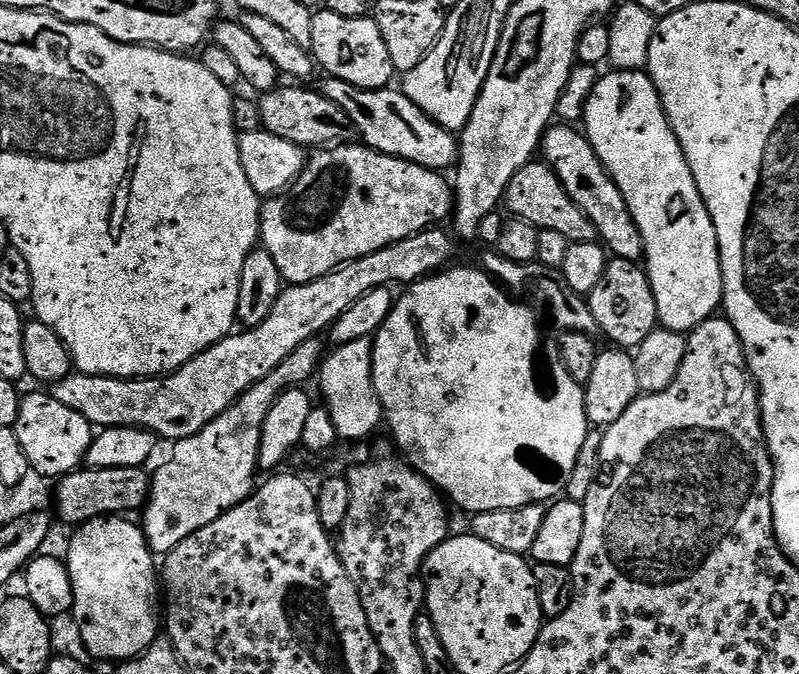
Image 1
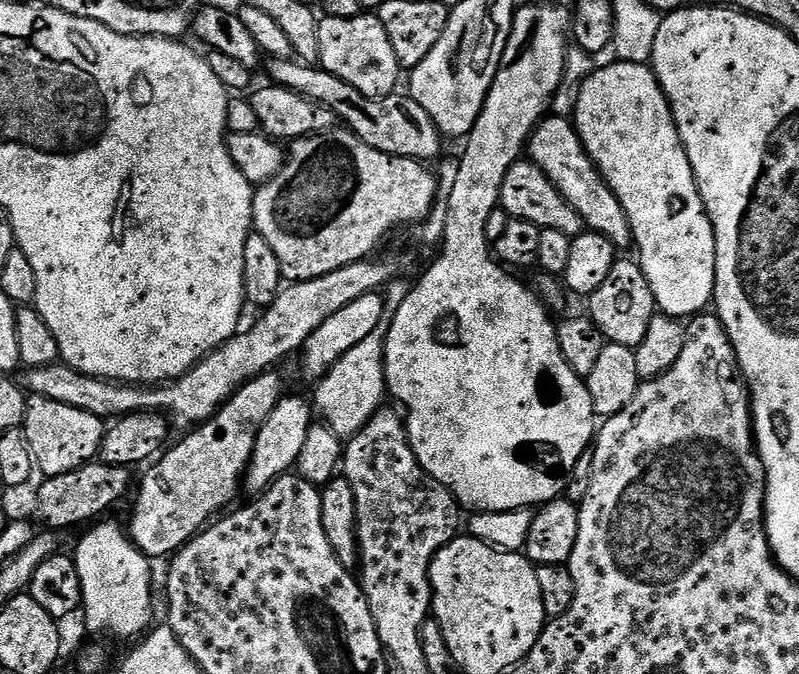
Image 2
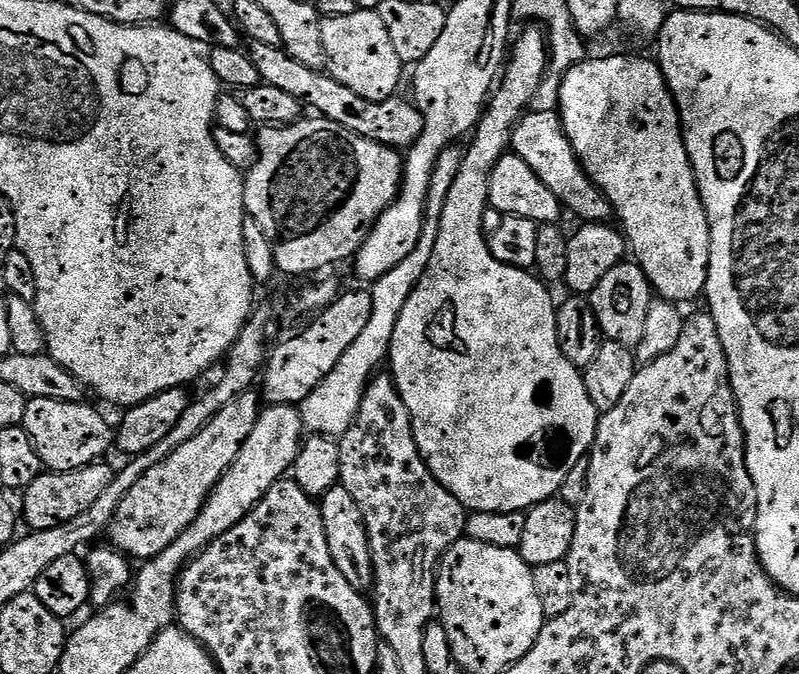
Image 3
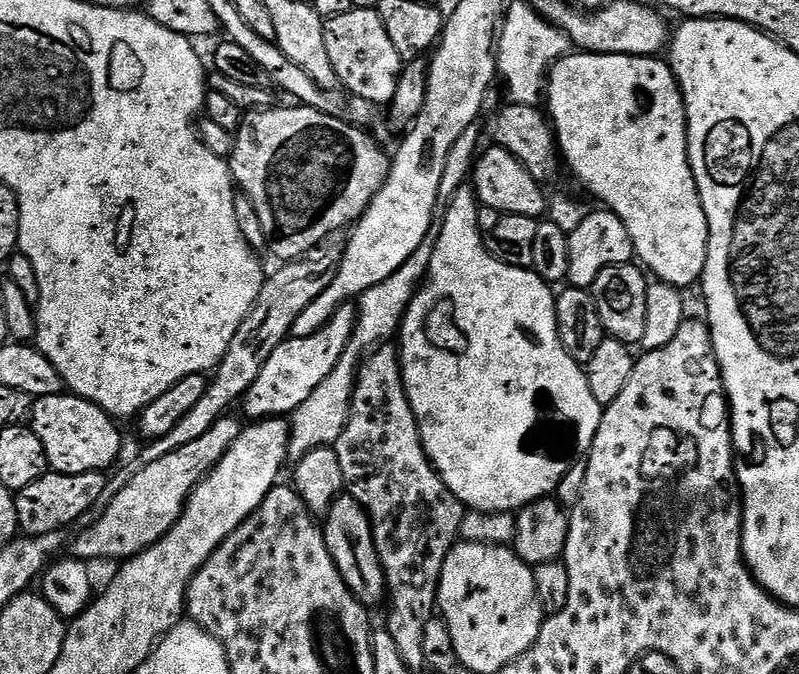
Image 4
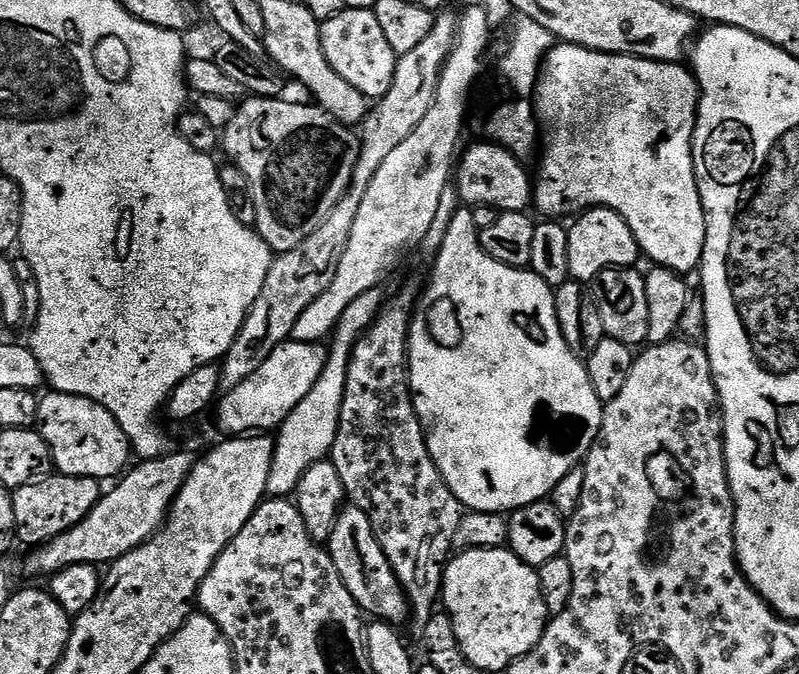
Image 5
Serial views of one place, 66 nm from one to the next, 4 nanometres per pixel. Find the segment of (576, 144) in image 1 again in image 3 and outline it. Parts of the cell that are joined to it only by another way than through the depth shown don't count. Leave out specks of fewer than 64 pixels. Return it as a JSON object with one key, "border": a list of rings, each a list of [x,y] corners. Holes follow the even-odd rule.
{"border":[[[529,111],[520,117],[520,122],[512,132],[511,151],[542,178],[542,186],[553,192],[565,209],[568,208],[577,216],[577,221],[586,224],[602,224],[613,219],[612,203],[602,194],[599,186],[589,178],[584,167],[580,165],[578,154],[570,142],[560,119],[559,111],[535,112]]]}

